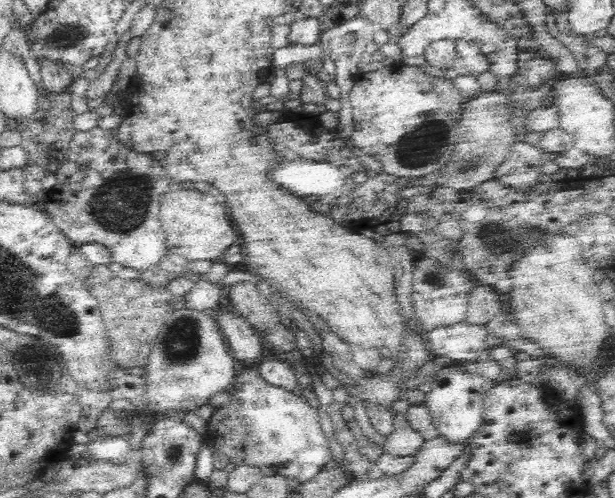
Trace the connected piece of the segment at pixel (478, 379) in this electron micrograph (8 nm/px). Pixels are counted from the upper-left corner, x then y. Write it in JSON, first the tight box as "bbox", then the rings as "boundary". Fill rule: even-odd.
{"bbox":[425,364,495,446],"boundary":[[[451,364],[442,368],[430,384],[431,391],[427,393],[425,405],[431,413],[437,436],[453,446],[468,445],[476,437],[482,425],[483,397],[495,384],[477,374],[468,373],[461,364]]]}

